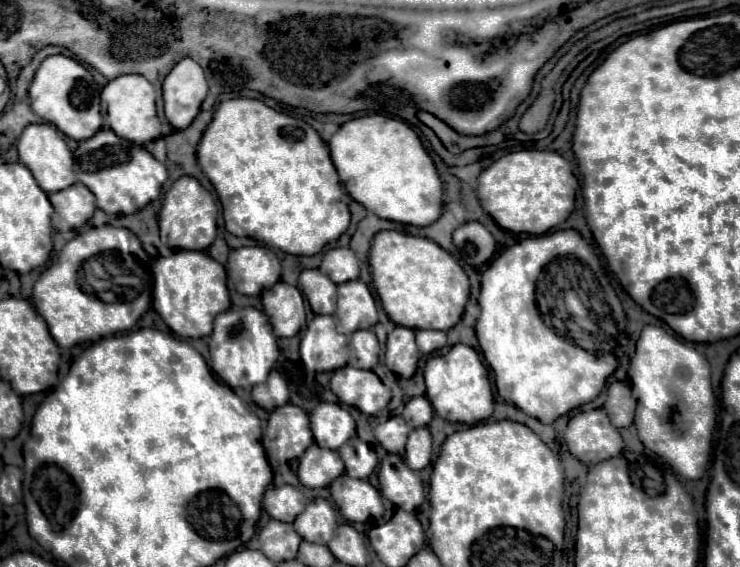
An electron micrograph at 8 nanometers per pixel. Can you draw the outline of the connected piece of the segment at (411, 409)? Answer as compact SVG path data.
M417 396L411 398L405 404L405 412L403 412L403 420L411 426L411 428L423 428L431 422L433 418L433 406L425 396Z

